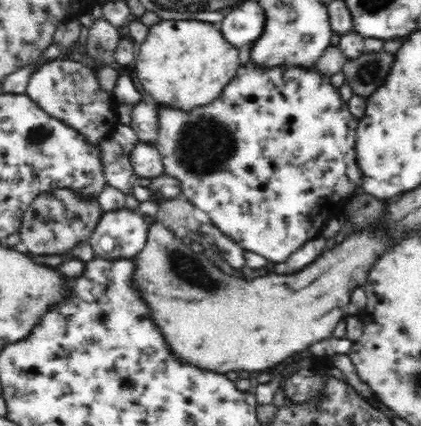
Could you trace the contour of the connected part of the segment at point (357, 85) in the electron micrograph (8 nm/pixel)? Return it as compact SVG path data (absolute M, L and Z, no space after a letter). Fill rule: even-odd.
M384 49L349 59L343 68L345 84L352 87L354 95L369 97L387 79L393 62L394 55Z

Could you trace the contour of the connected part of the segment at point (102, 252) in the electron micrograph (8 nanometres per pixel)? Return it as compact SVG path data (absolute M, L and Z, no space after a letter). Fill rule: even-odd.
M132 205L115 211L106 211L88 238L96 256L104 260L134 259L147 241L150 224L144 216L135 213Z

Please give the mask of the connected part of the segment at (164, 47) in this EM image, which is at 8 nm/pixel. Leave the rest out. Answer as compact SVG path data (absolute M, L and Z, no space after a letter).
M163 20L159 21L154 26L150 27L146 38L140 43L140 53L135 56L134 68L136 70L136 76L140 80L144 90L148 91L157 102L159 106L166 106L177 108L184 112L188 112L190 108L204 107L206 104L210 104L212 100L216 99L217 96L222 94L222 91L227 88L229 82L237 75L237 70L241 67L240 59L238 59L238 48L228 44L225 38L220 34L219 28L216 28L217 24L210 22L198 22L198 20Z

